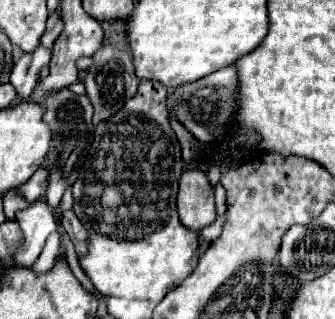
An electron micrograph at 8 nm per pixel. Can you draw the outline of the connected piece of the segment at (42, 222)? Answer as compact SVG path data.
M36 199L26 209L16 213L16 223L24 233L24 243L16 251L16 265L32 267L48 235L56 231L56 219L54 219L52 207L46 201Z

